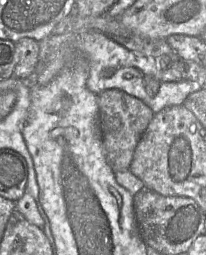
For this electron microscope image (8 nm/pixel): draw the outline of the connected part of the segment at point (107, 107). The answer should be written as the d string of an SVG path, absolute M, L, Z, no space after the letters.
M119 89L98 94L97 104L106 161L114 172L129 170L137 144L155 113L140 99Z

